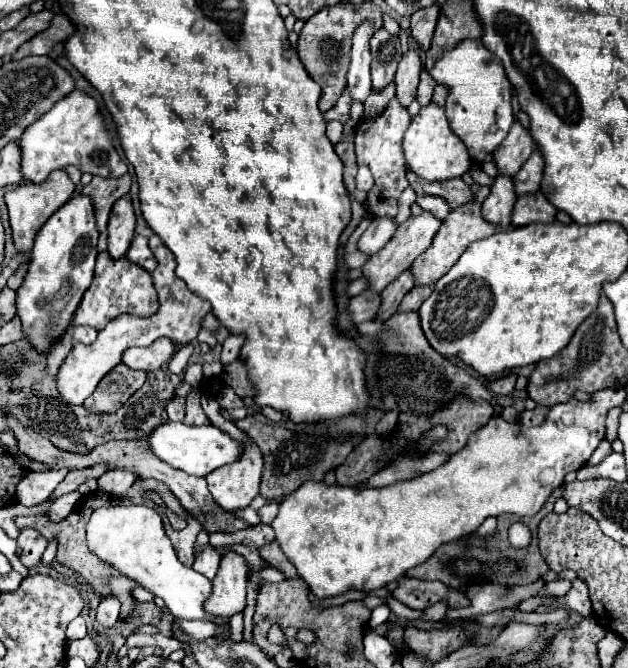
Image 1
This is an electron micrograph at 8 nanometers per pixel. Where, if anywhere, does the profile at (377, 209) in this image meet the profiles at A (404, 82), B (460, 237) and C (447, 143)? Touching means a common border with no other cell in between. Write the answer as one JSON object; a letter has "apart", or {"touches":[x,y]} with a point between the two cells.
{"A":{"touches":[398,102]},"B":"apart","C":{"touches":[402,147]}}

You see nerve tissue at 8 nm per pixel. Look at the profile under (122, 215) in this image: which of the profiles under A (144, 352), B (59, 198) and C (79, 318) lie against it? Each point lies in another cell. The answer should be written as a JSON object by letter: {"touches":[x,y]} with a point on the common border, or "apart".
{"A":"apart","B":"apart","C":{"touches":[114,257]}}

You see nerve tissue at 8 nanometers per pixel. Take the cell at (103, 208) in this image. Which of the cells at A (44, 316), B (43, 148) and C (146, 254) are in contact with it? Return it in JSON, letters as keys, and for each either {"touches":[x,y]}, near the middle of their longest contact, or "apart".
{"A":{"touches":[94,210]},"B":{"touches":[110,177]},"C":"apart"}

